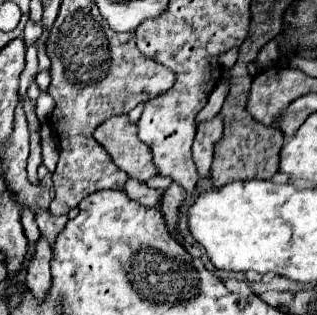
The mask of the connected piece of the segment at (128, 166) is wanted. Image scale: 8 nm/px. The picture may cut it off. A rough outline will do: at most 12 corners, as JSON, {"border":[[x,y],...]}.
{"border":[[127,115],[93,137],[129,177],[157,175],[151,149]]}

